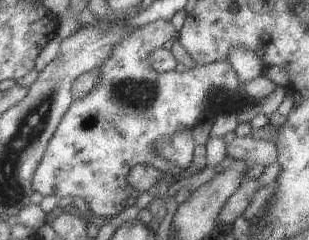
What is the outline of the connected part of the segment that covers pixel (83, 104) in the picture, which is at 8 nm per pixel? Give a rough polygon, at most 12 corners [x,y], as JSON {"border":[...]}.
{"border":[[135,28],[73,99],[34,191],[112,218],[159,139],[273,91],[227,61],[155,72],[177,35]]}

